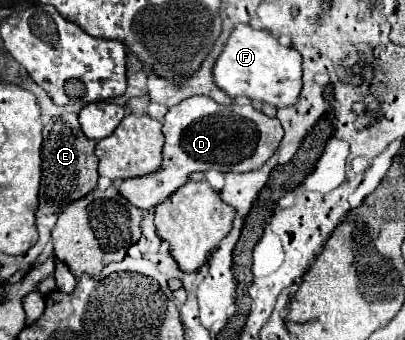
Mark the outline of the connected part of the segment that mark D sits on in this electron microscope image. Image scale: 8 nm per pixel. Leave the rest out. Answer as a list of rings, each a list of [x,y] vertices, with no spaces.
[[[192,96],[168,110],[168,114],[164,116],[162,134],[166,138],[164,150],[162,150],[164,152],[162,166],[152,174],[128,178],[120,186],[120,194],[128,202],[132,202],[134,206],[138,206],[142,210],[152,210],[158,204],[162,204],[164,200],[168,200],[182,184],[186,184],[190,180],[192,172],[206,172],[206,170],[252,172],[252,170],[258,170],[276,152],[276,148],[284,136],[284,130],[282,130],[278,118],[268,118],[266,114],[258,112],[254,106],[234,106],[234,104],[222,106],[222,104],[216,104],[208,96]]]

